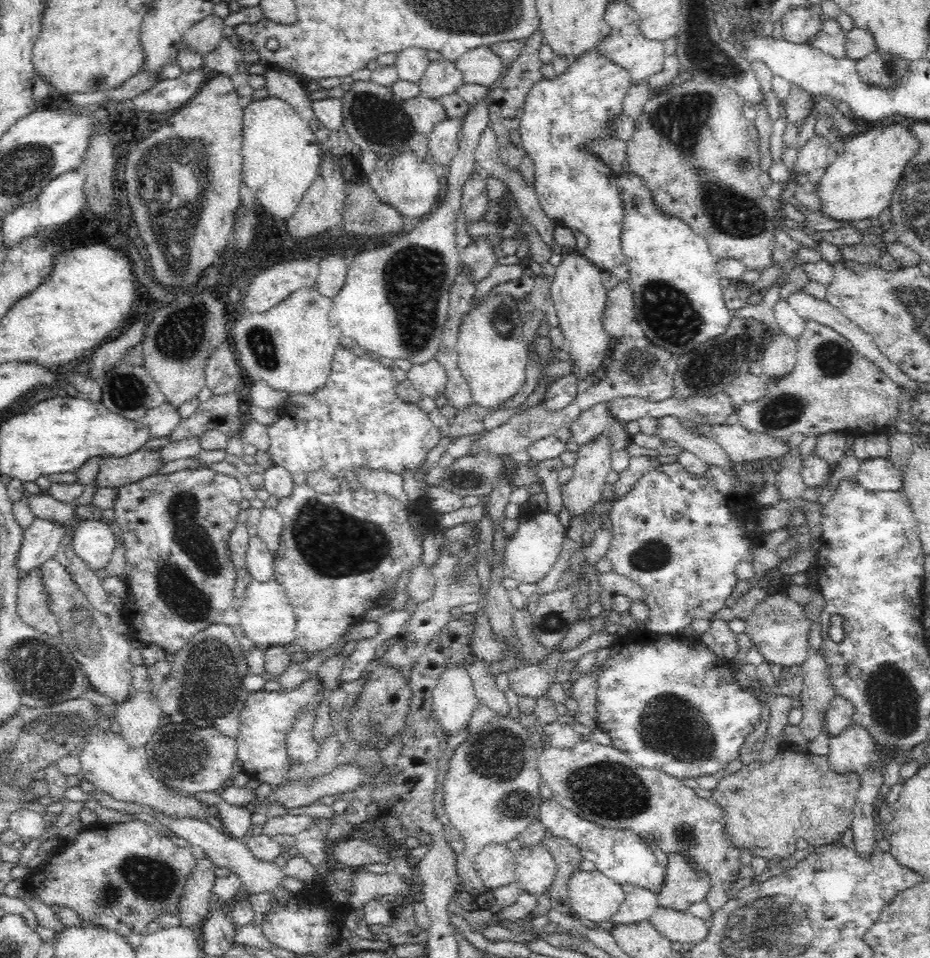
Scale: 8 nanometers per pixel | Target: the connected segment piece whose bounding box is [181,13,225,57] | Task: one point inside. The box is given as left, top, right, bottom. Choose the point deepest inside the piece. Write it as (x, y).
(204, 36)

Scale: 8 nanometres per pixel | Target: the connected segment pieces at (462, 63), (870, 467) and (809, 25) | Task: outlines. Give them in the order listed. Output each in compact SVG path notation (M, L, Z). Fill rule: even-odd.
M478 47L465 52L455 65L462 72L464 82L490 88L498 83L506 69L501 58L488 47Z
M888 458L863 460L854 478L869 492L898 492L903 486L902 471Z
M794 8L781 18L783 39L794 44L811 45L823 22L820 15L809 8Z

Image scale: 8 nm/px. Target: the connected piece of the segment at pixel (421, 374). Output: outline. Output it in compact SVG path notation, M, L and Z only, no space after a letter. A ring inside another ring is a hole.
M437 359L426 364L413 364L407 372L407 379L419 390L423 396L433 399L444 394L448 373Z

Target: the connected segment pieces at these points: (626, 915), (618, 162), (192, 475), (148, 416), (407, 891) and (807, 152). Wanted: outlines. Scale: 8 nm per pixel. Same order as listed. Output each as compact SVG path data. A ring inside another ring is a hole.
M621 884L625 892L624 902L618 912L610 918L612 924L634 924L649 920L652 913L659 907L656 893L638 886Z
M592 139L584 143L583 148L589 148L603 163L616 174L629 172L627 166L627 141L620 139Z
M206 467L147 476L117 489L114 522L122 530L125 547L122 576L128 589L121 616L133 627L134 642L138 646L158 644L166 653L175 653L197 632L210 624L220 623L221 612L232 608L236 601L237 567L230 556L228 539L238 522L240 503L244 499L240 484L234 476Z
M164 402L156 408L146 410L143 417L134 421L138 427L148 427L152 438L162 438L169 436L181 419L177 407Z
M357 868L353 876L353 885L354 892L347 902L356 909L378 896L390 897L394 901L406 897L414 901L412 885L394 873L375 874L365 868Z
M814 135L797 152L792 171L807 175L816 168L825 169L834 162L837 153L826 138Z

